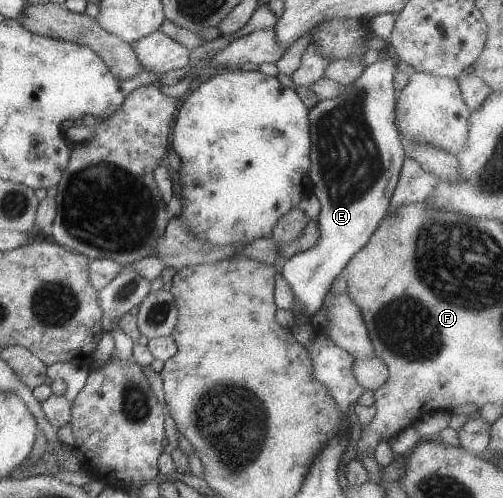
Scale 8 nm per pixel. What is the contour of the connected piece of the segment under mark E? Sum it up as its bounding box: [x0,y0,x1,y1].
[279,48,407,317]

